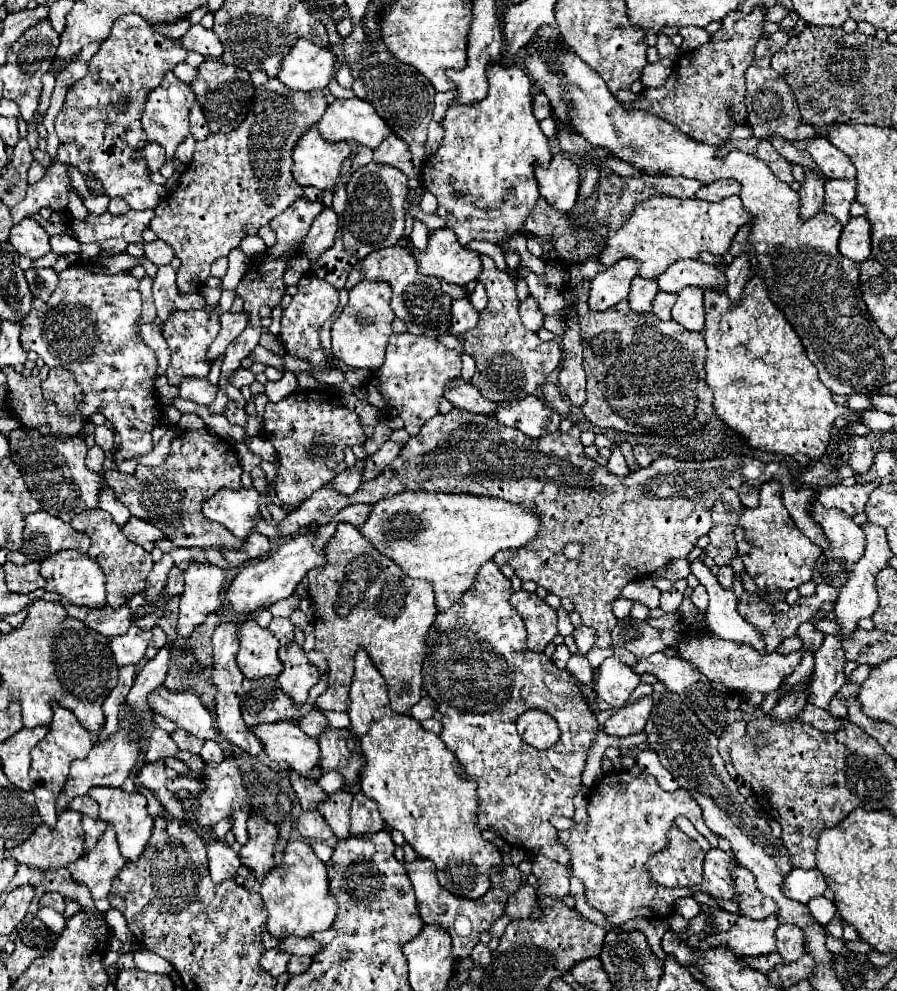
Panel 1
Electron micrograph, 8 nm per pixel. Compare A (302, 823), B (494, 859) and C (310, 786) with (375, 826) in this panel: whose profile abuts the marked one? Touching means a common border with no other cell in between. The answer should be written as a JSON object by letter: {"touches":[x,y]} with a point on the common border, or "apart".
{"A":"apart","B":{"touches":[376,804]},"C":"apart"}

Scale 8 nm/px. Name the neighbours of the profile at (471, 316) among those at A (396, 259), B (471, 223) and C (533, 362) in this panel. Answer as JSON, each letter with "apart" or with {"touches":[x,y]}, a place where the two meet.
{"A":{"touches":[450,317]},"B":"apart","C":{"touches":[472,327]}}

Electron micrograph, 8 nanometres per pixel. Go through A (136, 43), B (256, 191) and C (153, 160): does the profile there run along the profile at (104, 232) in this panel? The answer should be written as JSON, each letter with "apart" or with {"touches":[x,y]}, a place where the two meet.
{"A":{"touches":[142,209]},"B":{"touches":[153,217]},"C":"apart"}

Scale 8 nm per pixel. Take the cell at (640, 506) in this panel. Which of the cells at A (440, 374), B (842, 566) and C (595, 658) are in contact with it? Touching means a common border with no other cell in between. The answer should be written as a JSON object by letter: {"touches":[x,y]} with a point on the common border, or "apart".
{"A":{"touches":[424,425]},"B":{"touches":[819,525]},"C":{"touches":[602,648]}}

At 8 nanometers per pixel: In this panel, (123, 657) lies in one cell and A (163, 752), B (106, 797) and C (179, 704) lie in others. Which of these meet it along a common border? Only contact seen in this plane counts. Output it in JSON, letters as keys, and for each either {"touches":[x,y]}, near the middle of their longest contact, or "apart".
{"A":"apart","B":"apart","C":"apart"}

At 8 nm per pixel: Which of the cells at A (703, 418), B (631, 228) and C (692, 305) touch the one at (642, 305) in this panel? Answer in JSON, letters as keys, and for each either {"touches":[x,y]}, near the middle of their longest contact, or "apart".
{"A":{"touches":[634,311]},"B":{"touches":[646,278]},"C":"apart"}

